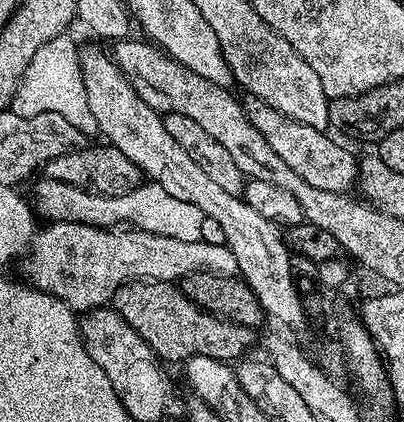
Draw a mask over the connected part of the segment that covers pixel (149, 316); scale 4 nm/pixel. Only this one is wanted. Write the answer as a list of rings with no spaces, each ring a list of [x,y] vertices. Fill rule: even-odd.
[[[148,280],[128,282],[117,289],[111,306],[112,309],[119,312],[119,316],[123,316],[123,320],[127,320],[127,324],[131,324],[131,328],[135,328],[135,332],[139,332],[139,336],[143,336],[143,340],[147,340],[147,344],[165,364],[170,364],[169,362],[181,364],[186,358],[194,358],[197,354],[199,356],[211,356],[220,362],[232,363],[242,356],[248,355],[245,353],[253,346],[254,327],[241,326],[237,322],[229,322],[225,318],[216,318],[215,315],[208,314],[206,310],[200,310],[181,291],[180,285],[172,282],[150,282]]]

